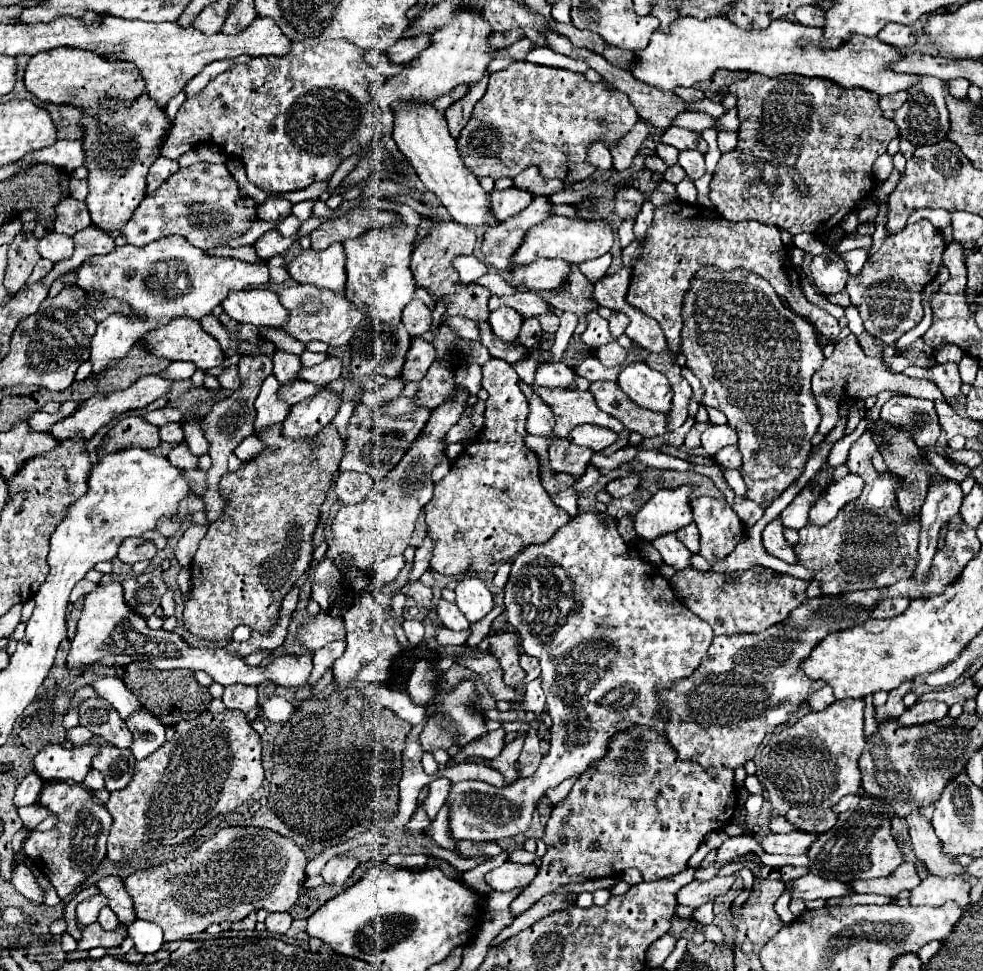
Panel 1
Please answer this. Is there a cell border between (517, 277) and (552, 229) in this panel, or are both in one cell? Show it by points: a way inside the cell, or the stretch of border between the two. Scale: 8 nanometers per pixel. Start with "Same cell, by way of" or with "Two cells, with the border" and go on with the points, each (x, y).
Two cells, with the border (513, 266), (532, 263), (532, 261), (535, 261), (539, 258), (558, 258), (563, 259), (564, 261), (567, 261), (571, 264)

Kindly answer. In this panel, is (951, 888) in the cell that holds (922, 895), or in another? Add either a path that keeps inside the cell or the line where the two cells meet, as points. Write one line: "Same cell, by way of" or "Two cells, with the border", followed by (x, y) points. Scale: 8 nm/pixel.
Same cell, by way of (936, 892)

